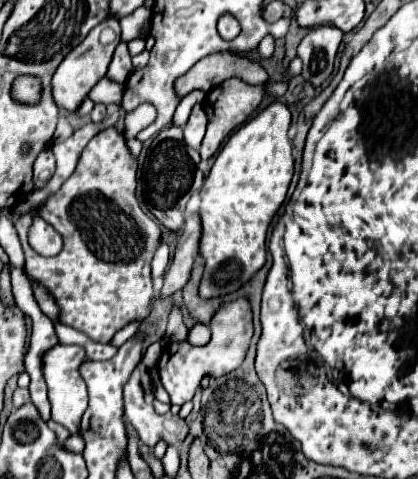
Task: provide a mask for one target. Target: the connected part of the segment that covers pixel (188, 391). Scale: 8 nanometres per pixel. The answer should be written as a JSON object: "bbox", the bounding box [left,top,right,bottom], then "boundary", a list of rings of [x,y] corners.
{"bbox":[158,299,252,405],"boundary":[[[238,299],[234,303],[224,305],[214,315],[214,319],[210,323],[210,331],[212,331],[212,339],[204,347],[194,347],[190,343],[176,343],[176,341],[166,343],[162,357],[158,361],[158,373],[160,373],[160,381],[162,381],[164,389],[170,395],[172,405],[182,405],[182,403],[190,401],[204,375],[222,377],[224,373],[230,373],[232,369],[236,369],[236,365],[242,363],[242,359],[248,351],[248,345],[250,345],[250,337],[252,337],[250,303],[246,299]]]}

